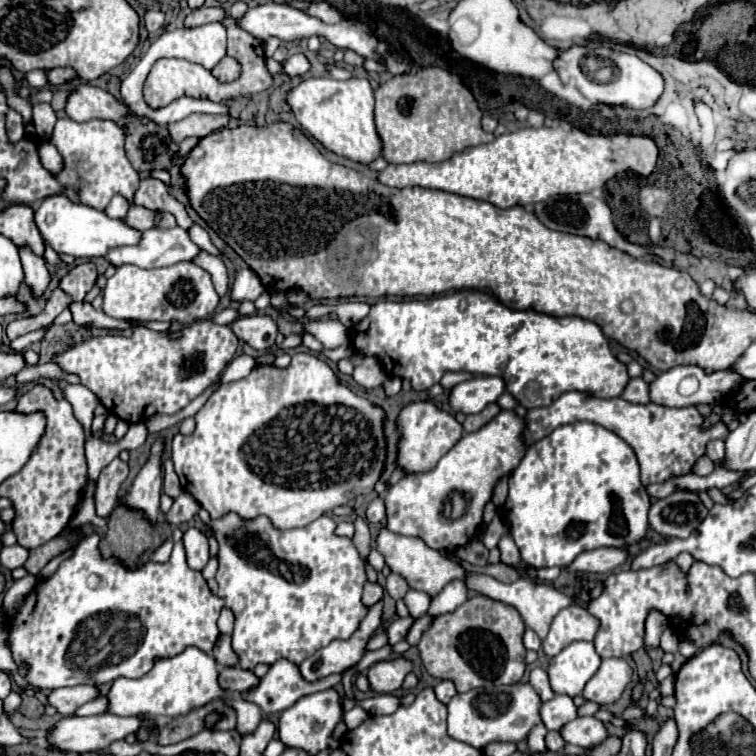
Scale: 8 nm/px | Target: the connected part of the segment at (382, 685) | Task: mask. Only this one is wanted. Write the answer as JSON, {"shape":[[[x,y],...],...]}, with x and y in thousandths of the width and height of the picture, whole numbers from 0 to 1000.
{"shape":[[[534,869],[519,872],[519,874],[500,874],[495,877],[484,896],[489,903],[489,911],[495,917],[521,917],[529,911],[534,896],[545,888],[545,877],[537,874]]]}

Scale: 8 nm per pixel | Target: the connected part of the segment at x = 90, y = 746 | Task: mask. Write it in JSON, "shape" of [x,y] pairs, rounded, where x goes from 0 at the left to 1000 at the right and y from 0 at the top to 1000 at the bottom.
{"shape":[[[135,943],[135,946],[124,946],[124,948],[82,948],[77,956],[71,956],[69,964],[63,964],[61,980],[66,983],[66,988],[79,991],[79,993],[116,996],[116,993],[138,991],[146,983],[164,978],[167,972],[177,972],[188,959],[201,962],[204,954],[201,951],[185,954],[183,948],[156,948],[156,946],[146,946],[146,943]]]}

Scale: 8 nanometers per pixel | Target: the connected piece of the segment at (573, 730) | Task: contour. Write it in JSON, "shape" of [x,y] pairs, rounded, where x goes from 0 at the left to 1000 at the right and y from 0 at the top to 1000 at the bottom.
{"shape":[[[762,948],[741,964],[741,972],[754,985],[783,988],[802,978],[802,962],[788,948]]]}

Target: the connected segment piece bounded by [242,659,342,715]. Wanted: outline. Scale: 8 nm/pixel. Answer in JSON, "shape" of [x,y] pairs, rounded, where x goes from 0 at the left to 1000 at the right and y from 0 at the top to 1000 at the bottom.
{"shape":[[[370,872],[362,880],[357,880],[354,890],[344,898],[341,909],[333,909],[331,914],[320,917],[320,925],[341,933],[352,946],[360,946],[386,935],[402,919],[421,917],[447,906],[450,898],[452,893],[439,893],[434,898],[407,903],[399,898],[389,877]]]}

